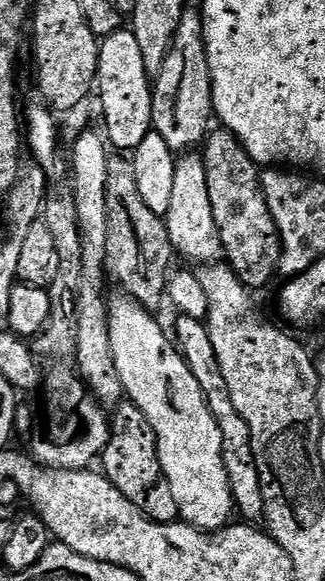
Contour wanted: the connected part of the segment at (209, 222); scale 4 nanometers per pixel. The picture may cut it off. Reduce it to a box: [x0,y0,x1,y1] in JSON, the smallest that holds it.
[164,156,223,264]

